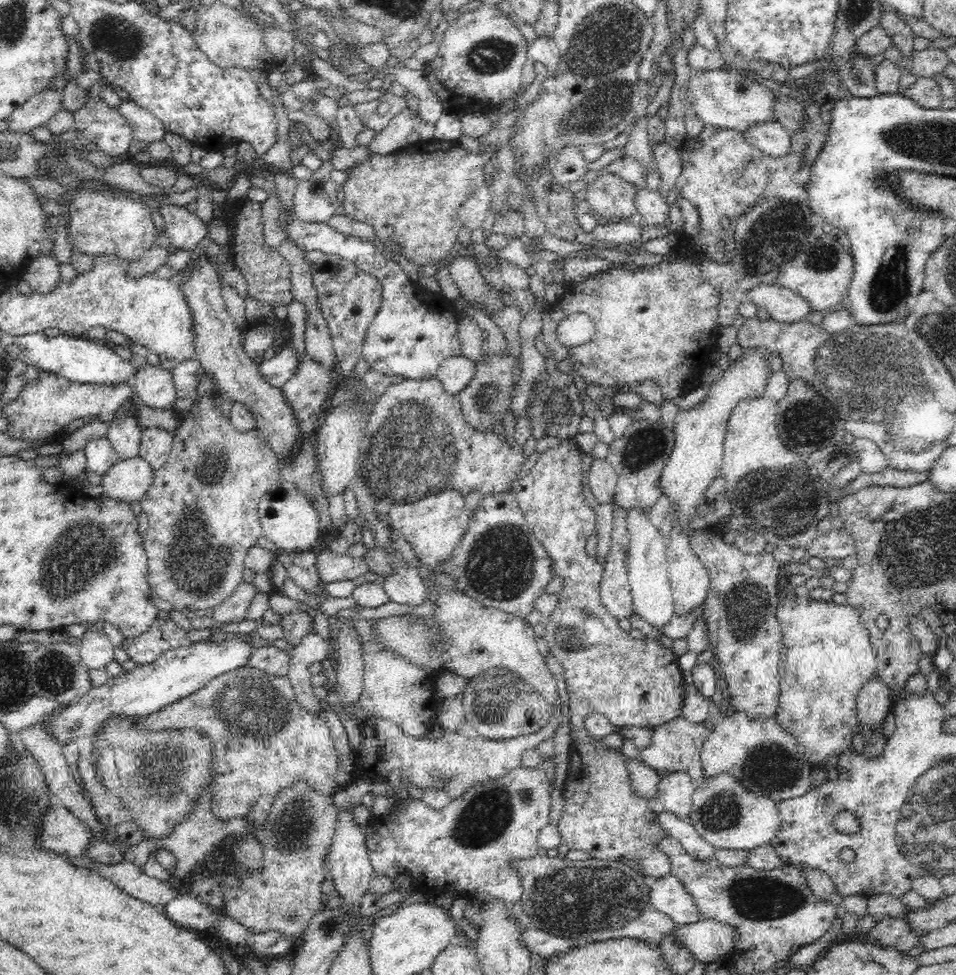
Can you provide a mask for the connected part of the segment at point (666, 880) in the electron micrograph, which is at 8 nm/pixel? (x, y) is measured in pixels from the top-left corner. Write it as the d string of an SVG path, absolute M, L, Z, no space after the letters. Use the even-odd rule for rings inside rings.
M667 875L650 881L648 892L650 904L658 911L668 915L677 925L694 924L700 920L698 907L692 895L686 891L678 878Z

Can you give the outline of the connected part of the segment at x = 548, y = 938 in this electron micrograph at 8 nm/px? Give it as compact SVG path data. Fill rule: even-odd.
M534 927L526 928L522 931L521 939L524 946L532 953L538 956L550 957L556 953L566 952L570 947L578 945L577 940L564 938L563 936L554 936L549 932Z

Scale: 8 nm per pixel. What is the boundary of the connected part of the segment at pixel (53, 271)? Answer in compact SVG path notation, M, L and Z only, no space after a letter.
M42 255L28 264L23 280L28 282L34 295L50 295L61 280L60 266L50 255Z

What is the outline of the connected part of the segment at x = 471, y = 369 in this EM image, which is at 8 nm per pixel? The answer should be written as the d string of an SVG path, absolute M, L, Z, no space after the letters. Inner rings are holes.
M464 355L450 357L443 360L435 378L442 382L446 392L458 395L473 380L476 368L477 364Z

